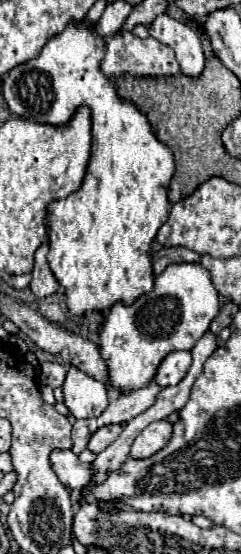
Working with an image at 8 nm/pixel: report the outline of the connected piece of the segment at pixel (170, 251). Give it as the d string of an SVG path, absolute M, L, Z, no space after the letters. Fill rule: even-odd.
M162 248L152 254L152 268L154 274L162 274L166 266L176 264L176 262L198 262L200 256L188 248Z

